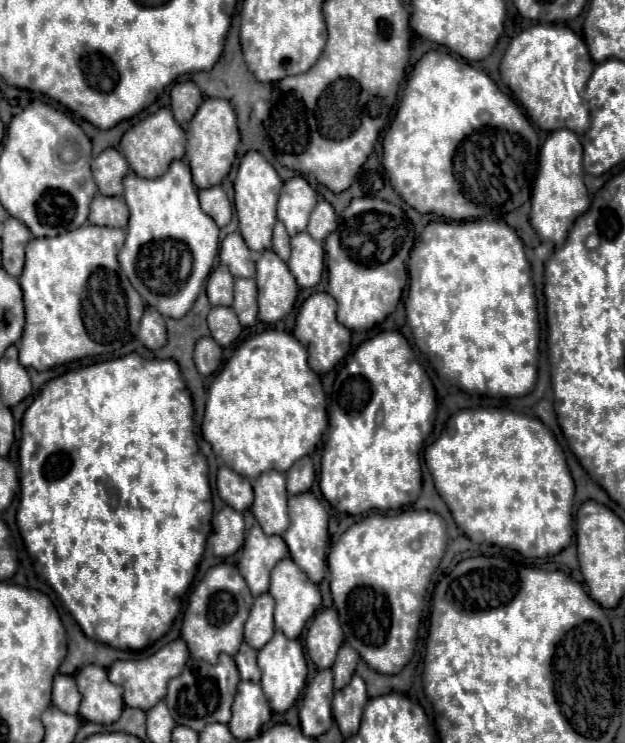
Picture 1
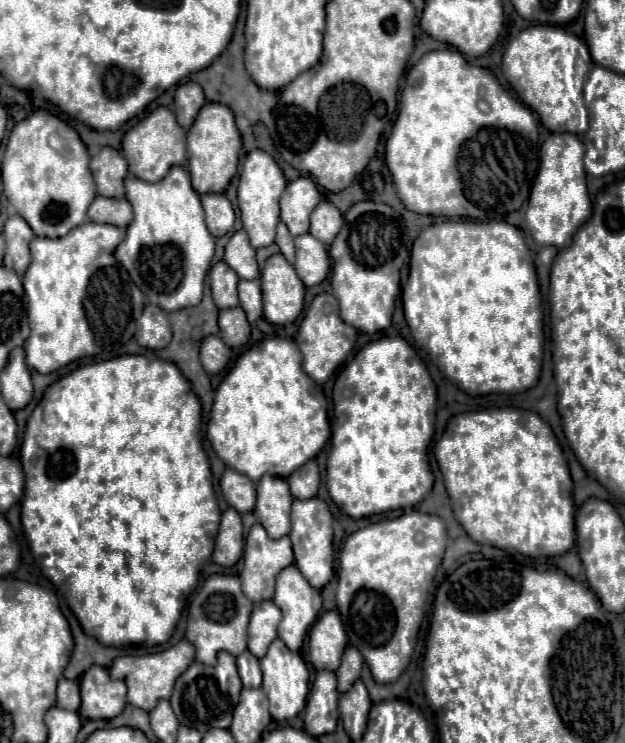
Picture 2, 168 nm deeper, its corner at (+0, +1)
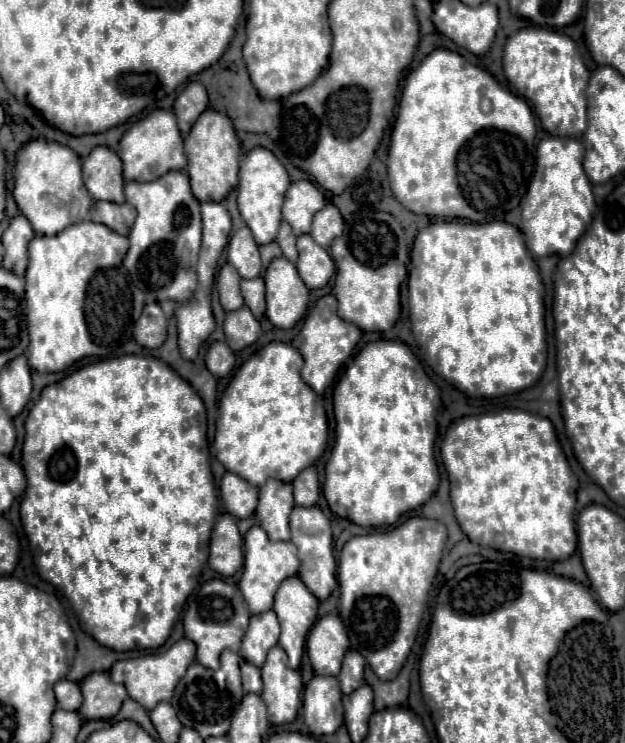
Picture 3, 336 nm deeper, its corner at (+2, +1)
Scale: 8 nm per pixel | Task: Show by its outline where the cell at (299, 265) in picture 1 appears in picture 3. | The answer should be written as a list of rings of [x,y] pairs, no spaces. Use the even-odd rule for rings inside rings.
[[[301,235],[297,237],[297,251],[299,251],[299,261],[297,261],[297,271],[305,285],[309,289],[317,289],[327,285],[327,281],[335,275],[335,265],[329,257],[329,253],[319,247],[311,235]]]

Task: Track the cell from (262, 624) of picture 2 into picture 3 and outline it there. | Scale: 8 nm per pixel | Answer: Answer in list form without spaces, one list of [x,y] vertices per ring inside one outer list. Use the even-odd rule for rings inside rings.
[[[265,611],[263,615],[251,615],[251,623],[241,645],[243,659],[261,667],[263,659],[267,657],[267,651],[273,645],[277,645],[277,639],[279,639],[279,621],[275,611]]]

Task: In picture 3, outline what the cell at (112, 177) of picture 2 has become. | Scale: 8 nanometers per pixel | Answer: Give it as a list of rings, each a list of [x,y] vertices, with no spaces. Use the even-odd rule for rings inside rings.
[[[95,147],[83,161],[83,181],[93,199],[123,203],[123,167],[109,147]]]

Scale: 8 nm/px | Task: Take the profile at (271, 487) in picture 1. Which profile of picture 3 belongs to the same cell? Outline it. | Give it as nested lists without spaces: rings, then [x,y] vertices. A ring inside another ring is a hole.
[[[267,479],[265,485],[259,487],[259,505],[255,511],[255,519],[267,531],[271,541],[289,539],[287,519],[293,505],[295,503],[293,503],[291,483]]]

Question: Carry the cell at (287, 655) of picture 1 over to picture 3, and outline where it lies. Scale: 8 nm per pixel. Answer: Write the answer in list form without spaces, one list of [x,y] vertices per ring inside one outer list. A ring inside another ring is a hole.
[[[275,645],[267,653],[267,661],[261,667],[263,677],[263,701],[267,703],[269,721],[273,725],[291,723],[297,717],[303,693],[301,673],[287,665],[287,653]]]

